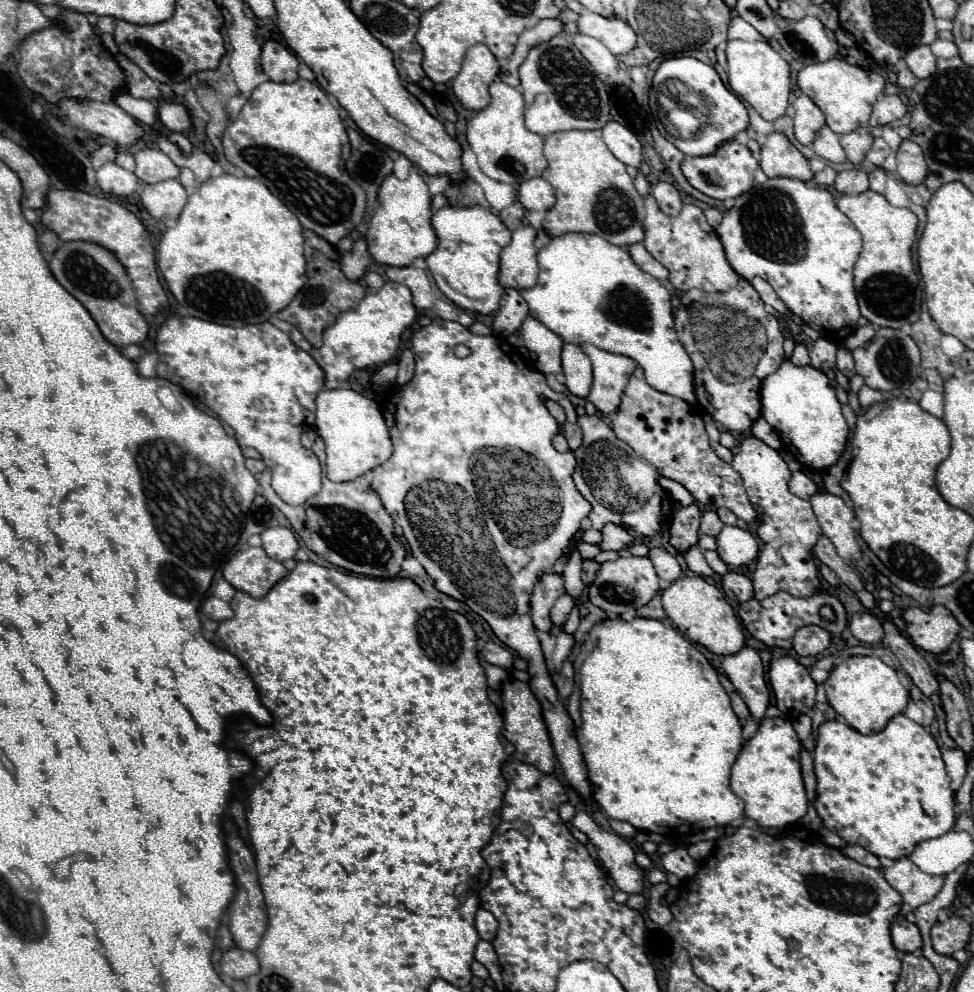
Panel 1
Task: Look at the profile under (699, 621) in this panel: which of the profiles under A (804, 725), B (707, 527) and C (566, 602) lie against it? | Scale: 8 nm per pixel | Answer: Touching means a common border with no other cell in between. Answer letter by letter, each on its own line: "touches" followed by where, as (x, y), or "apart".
A: apart
B: apart
C: apart

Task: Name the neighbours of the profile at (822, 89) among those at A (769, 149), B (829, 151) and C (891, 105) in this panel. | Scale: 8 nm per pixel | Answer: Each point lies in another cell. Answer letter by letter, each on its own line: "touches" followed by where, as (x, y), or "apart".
A: apart
B: touches (831, 130)
C: touches (873, 106)

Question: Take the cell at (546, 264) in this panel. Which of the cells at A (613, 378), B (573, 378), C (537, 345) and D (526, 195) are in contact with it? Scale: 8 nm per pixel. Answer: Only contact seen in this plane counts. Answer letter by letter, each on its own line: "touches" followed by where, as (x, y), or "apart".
A: touches (610, 351)
B: touches (573, 343)
C: touches (547, 327)
D: apart

